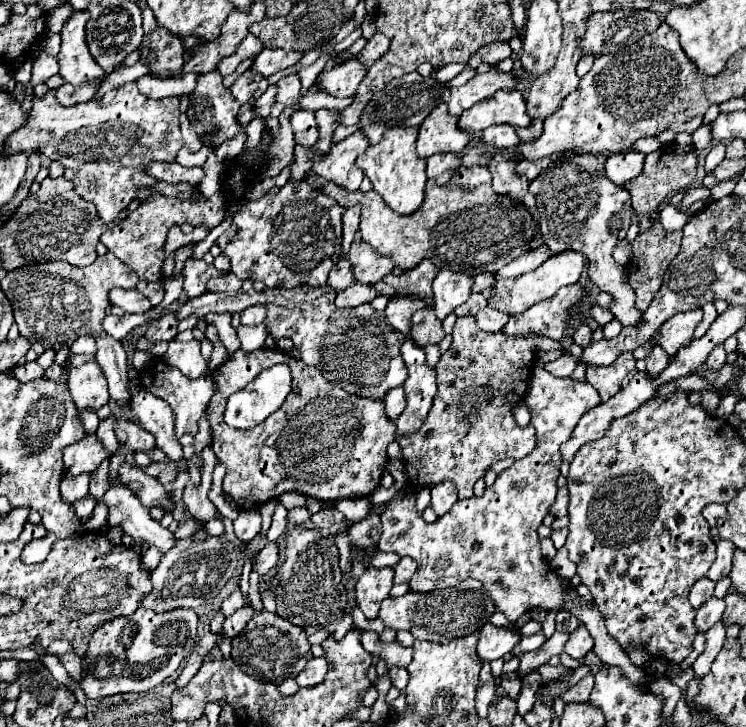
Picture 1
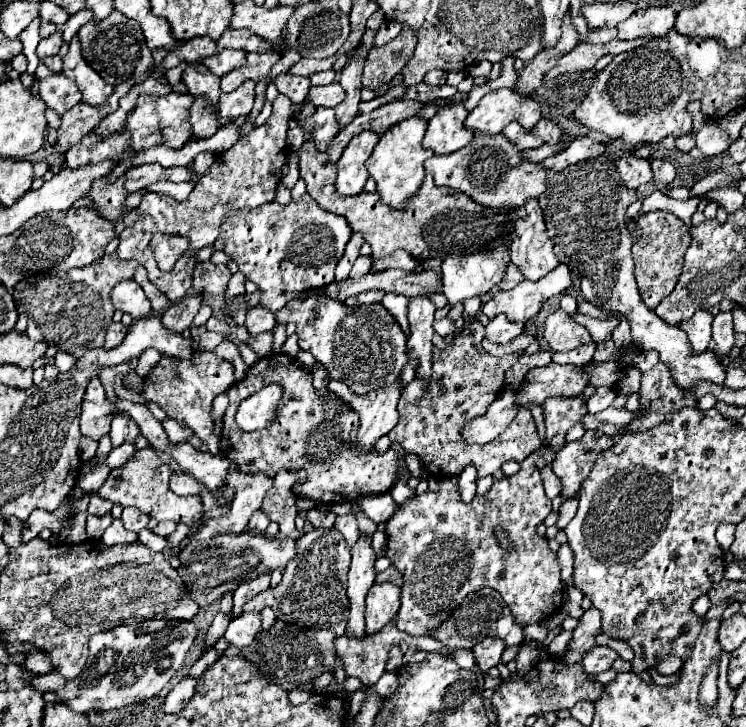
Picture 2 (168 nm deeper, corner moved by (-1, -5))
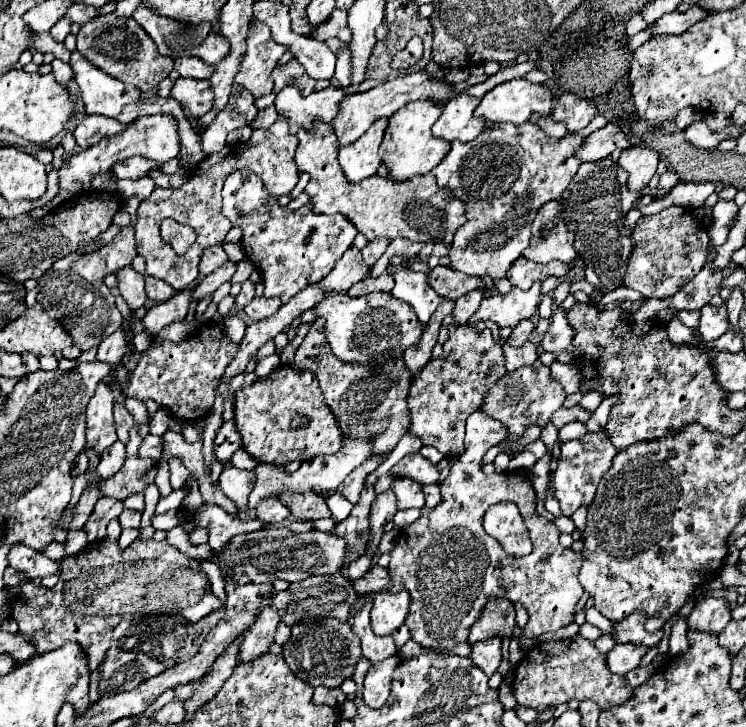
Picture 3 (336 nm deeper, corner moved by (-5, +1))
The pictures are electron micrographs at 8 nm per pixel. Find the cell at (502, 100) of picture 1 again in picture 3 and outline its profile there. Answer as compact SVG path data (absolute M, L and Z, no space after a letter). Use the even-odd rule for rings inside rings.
M512 79L488 91L476 107L476 117L488 123L524 123L532 113L548 117L552 113L552 93L546 85L534 85L526 79Z

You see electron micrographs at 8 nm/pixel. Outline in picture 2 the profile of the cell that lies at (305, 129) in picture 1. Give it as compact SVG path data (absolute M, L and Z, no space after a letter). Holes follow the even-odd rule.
M316 109L312 117L316 123L316 129L314 129L316 147L318 147L318 151L326 151L332 145L334 137L340 133L336 111L334 109Z

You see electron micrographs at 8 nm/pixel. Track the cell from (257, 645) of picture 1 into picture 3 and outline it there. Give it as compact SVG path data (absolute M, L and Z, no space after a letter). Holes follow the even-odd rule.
M336 619L292 625L292 637L284 645L286 665L296 673L296 677L300 677L300 681L312 687L340 685L344 679L352 677L354 665L360 657L360 639L350 631L350 623L340 623Z

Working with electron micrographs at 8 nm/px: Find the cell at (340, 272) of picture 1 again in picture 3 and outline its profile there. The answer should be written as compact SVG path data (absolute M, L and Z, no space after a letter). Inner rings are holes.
M374 239L374 241L370 241L364 249L362 249L362 257L364 257L364 263L368 265L368 267L372 267L378 259L380 259L380 255L386 251L386 247L388 247L390 243L388 243L388 239Z

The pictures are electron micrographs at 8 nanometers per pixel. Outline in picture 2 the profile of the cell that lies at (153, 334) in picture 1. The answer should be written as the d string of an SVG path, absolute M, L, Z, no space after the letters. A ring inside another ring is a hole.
M188 295L188 297L180 299L180 301L174 301L162 313L162 323L172 331L182 333L184 329L188 329L188 325L192 325L192 319L200 309L202 299L204 299L202 295Z

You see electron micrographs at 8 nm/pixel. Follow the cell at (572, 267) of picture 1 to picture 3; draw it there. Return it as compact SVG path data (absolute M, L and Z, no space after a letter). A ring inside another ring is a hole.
M536 281L530 289L522 291L512 287L508 295L486 297L480 303L480 309L468 323L478 323L490 319L498 327L516 327L522 319L534 317L540 303L540 281Z

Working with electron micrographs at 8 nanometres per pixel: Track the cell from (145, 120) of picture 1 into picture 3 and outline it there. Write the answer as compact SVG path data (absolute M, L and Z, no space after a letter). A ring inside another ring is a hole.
M182 79L174 83L170 97L182 105L194 119L202 117L212 109L214 93L210 89L210 81L196 81L196 79Z

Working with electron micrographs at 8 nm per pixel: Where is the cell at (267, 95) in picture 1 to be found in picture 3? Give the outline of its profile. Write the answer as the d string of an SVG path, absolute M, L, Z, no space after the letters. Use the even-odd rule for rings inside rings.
M278 117L270 127L266 129L254 129L252 137L246 143L234 143L226 145L220 153L208 155L200 165L196 167L196 173L184 183L180 189L160 189L156 187L148 199L144 199L136 213L136 251L146 259L146 271L152 277L158 277L174 287L174 291L188 289L198 279L198 263L200 253L212 245L220 245L226 237L226 233L232 229L230 221L222 215L222 185L226 177L236 169L250 169L254 171L262 181L268 193L274 197L288 195L294 185L298 183L298 169L294 163L294 151L298 147L298 137L290 135L288 131L288 119ZM172 217L178 223L190 225L198 233L198 243L194 243L184 259L178 259L170 247L160 237L160 221Z

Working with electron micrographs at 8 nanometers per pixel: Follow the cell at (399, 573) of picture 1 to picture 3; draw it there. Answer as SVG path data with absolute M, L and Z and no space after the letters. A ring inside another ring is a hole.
M374 565L364 579L356 581L354 583L354 589L356 593L378 593L378 591L384 591L388 587L388 581L390 581L390 573L384 569L384 567L378 567Z

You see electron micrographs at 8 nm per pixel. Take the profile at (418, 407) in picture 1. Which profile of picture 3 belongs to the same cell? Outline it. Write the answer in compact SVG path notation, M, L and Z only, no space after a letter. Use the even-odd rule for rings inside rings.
M396 267L394 281L396 281L396 285L392 289L392 295L398 297L400 301L408 303L416 311L420 323L426 325L430 321L432 313L444 301L444 297L434 293L434 289L426 283L424 273L414 273L414 271Z

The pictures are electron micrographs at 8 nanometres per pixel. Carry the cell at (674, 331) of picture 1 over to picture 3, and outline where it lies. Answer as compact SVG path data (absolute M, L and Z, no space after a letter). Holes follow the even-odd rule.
M704 305L700 309L700 323L698 323L698 331L702 335L704 341L716 341L720 335L724 335L730 329L728 325L728 315L726 315L726 307L712 307L712 305Z

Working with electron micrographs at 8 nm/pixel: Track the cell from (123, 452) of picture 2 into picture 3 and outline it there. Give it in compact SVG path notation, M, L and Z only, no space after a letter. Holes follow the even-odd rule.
M156 435L144 437L144 441L140 443L140 449L138 449L138 455L140 457L150 457L150 459L158 461L160 453L162 453L162 439L156 437Z

